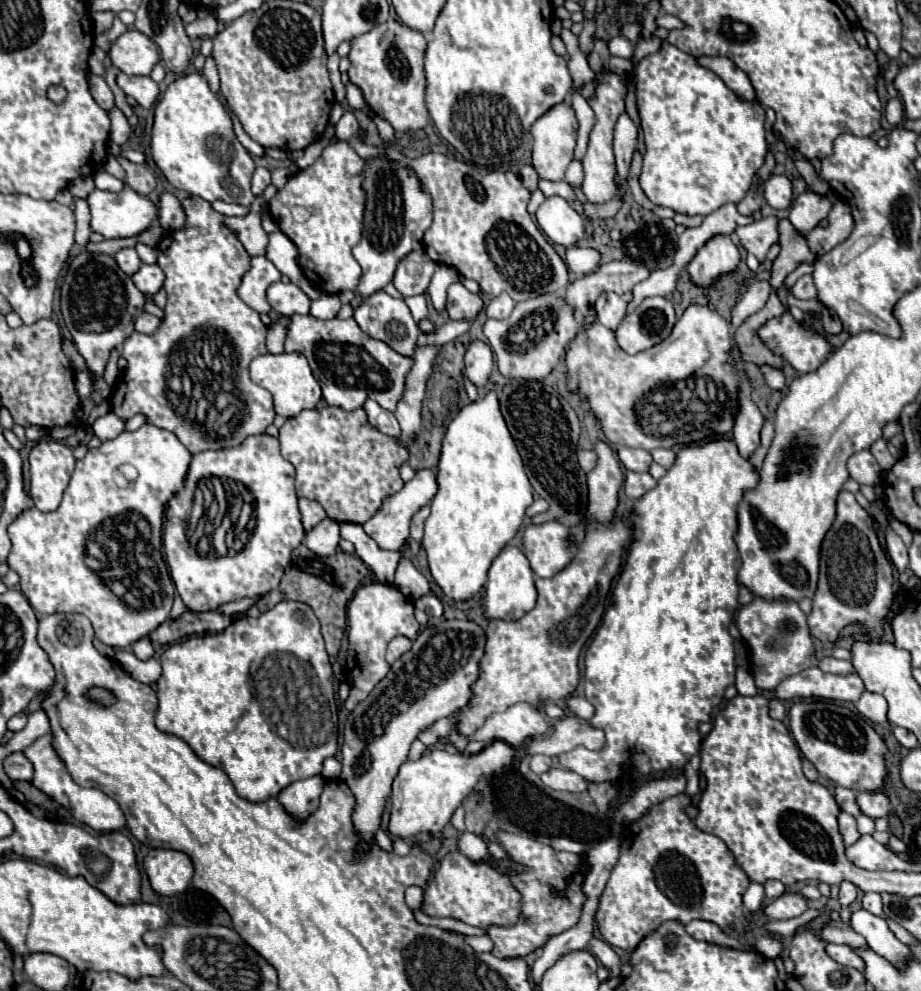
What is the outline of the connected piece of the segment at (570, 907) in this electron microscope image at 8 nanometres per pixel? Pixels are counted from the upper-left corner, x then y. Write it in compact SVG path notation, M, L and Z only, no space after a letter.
M511 832L499 834L501 846L507 850L511 860L515 860L521 868L521 874L517 878L511 876L511 882L517 886L517 890L523 896L523 908L521 908L521 920L511 928L497 928L491 926L487 934L495 942L495 948L491 954L497 958L523 958L535 948L541 948L551 936L561 934L563 930L571 928L581 914L581 906L585 902L585 896L581 892L585 866L581 856L577 854L555 854L549 846L537 844L531 838L517 836Z

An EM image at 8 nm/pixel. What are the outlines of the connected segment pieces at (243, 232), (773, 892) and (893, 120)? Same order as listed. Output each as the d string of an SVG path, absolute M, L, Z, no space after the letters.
M269 184L265 194L259 200L253 202L253 208L249 210L249 214L245 214L245 216L231 216L231 218L225 220L227 226L239 234L239 240L243 242L245 250L251 256L263 256L265 250L267 250L267 238L269 236L267 236L267 232L261 226L261 212L259 212L259 208L261 208L263 202L267 202L275 194L277 194L277 188L273 184Z
M767 880L765 882L765 896L767 898L777 898L777 896L781 896L785 892L785 886L779 882L779 880Z
M889 98L885 106L885 118L891 126L899 126L903 122L903 104L899 98Z

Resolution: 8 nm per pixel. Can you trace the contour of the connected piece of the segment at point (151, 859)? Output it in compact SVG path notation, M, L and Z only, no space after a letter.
M149 850L143 860L143 870L151 888L161 896L185 892L193 876L191 858L177 850Z

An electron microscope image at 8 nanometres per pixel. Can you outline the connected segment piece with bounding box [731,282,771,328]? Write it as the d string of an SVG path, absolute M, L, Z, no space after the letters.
M755 282L733 306L731 310L731 326L741 326L745 322L745 318L749 318L751 314L755 314L759 308L765 306L767 298L769 298L771 286L769 282Z

